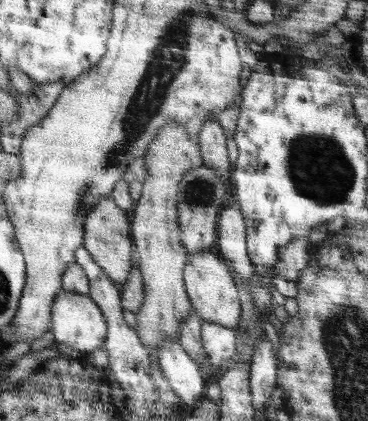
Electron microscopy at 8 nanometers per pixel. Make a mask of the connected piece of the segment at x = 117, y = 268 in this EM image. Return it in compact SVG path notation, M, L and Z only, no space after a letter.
M104 197L93 206L85 220L85 234L83 247L92 254L92 261L97 262L114 282L124 284L129 278L130 254L132 254L132 240L130 240L130 222L126 214L112 198Z

